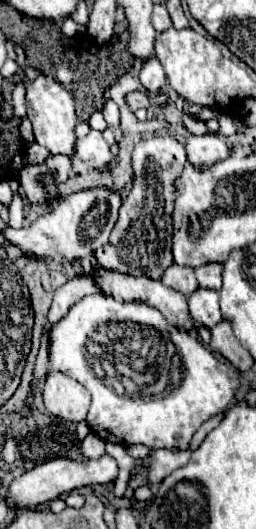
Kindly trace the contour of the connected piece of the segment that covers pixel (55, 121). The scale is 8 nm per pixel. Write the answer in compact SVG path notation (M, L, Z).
M38 75L32 83L26 85L26 107L28 107L28 119L32 121L36 141L54 155L56 153L74 155L76 113L74 113L72 93L68 93L62 87L62 83L50 79L46 75Z

